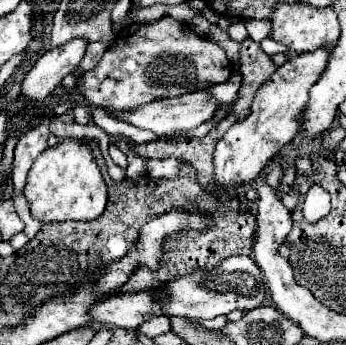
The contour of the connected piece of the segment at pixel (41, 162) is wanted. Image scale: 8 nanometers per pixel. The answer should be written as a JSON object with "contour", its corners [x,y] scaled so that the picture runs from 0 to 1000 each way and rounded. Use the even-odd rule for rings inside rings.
{"contour":[[[182,400],[165,423],[136,429],[84,493],[66,568],[84,586],[90,626],[118,643],[275,638],[292,626],[309,591],[309,533],[269,452],[263,406]]]}

